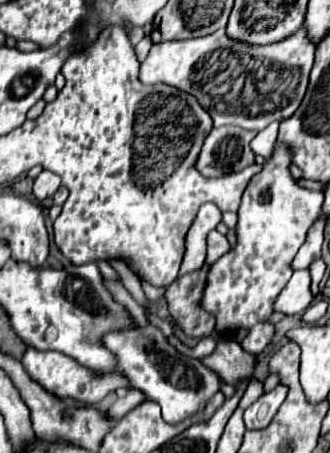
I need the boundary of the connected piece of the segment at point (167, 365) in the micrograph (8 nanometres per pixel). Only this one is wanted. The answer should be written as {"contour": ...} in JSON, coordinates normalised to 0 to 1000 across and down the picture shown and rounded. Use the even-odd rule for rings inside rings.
{"contour":[[[448,720],[436,728],[418,724],[400,737],[321,737],[309,755],[315,764],[333,764],[333,773],[358,786],[352,817],[376,821],[394,834],[400,857],[424,857],[448,883],[473,883],[491,901],[497,927],[515,936],[539,936],[558,923],[612,909],[679,848],[673,830],[655,817],[630,812],[600,790],[564,790],[533,777],[467,720]]]}

